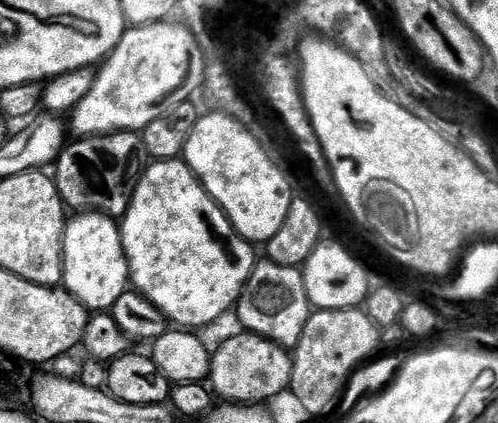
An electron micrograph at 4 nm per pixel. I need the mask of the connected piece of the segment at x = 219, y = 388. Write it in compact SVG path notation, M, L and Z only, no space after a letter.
M239 332L233 338L228 338L220 347L215 347L212 356L212 373L210 386L217 395L220 394L228 404L268 404L271 398L279 396L283 390L287 391L292 385L292 354L277 342L271 342L269 338L263 338L257 334Z

